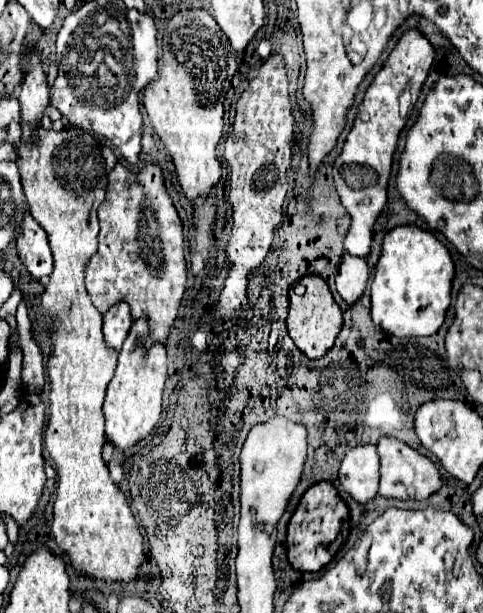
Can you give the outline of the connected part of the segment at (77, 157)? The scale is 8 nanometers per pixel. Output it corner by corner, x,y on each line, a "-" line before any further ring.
78,128
62,130
36,130
34,142
16,142
18,170
22,176
24,194
32,212
32,218
48,232
48,240
54,254
54,272
42,296
44,312
52,318
52,358
48,358
50,376
50,420
46,428
44,446
56,464
56,502
54,502
54,522
52,536
60,546
62,554
70,558
70,566
76,574
90,578
100,578
104,582
132,582
138,578
138,570
146,558
144,540
132,510
122,494
122,490
110,478
108,466
102,460
102,446
106,442
102,424
102,400
106,386
112,380
118,354
106,352
102,348
102,314
94,308
90,294
84,286
84,266
86,260
96,252
98,246
98,206
102,204
106,192
106,166
100,154
98,140

